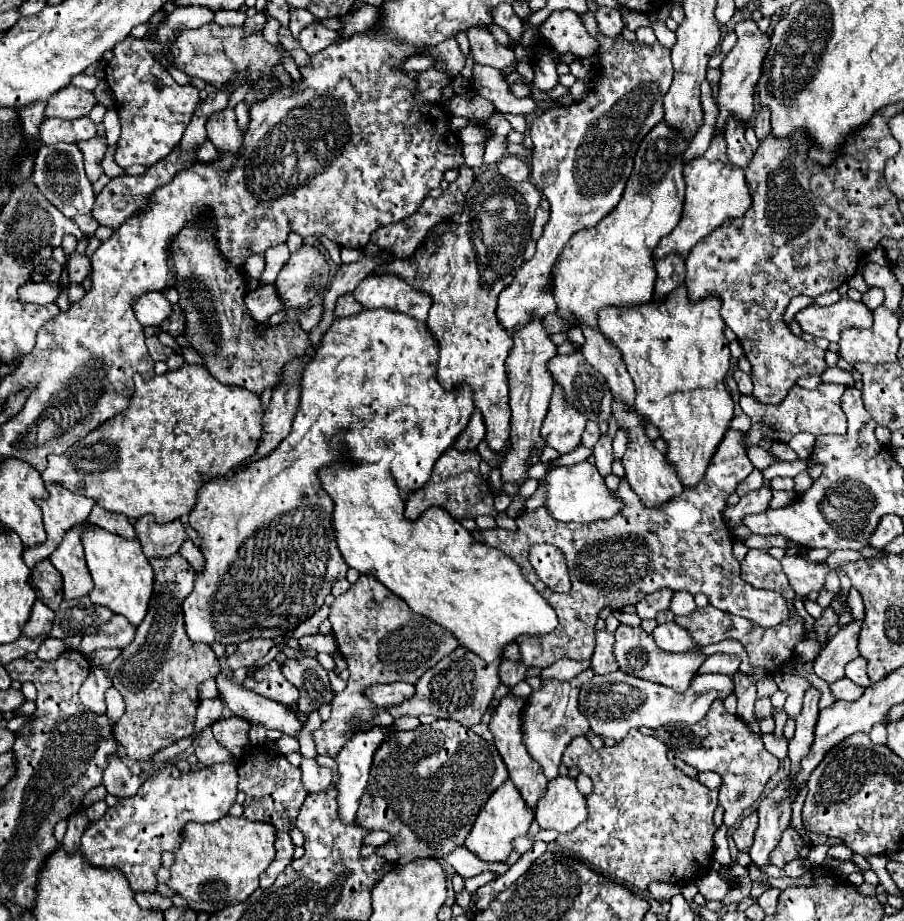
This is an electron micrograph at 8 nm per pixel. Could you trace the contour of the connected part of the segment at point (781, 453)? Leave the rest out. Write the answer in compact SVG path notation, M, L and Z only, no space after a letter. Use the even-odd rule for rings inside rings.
M772 444L772 454L776 454L776 458L778 460L796 460L798 458L798 454L788 446L788 444Z

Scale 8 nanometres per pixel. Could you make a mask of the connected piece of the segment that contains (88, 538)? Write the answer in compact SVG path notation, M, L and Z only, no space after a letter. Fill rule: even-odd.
M94 528L84 532L82 536L86 550L86 564L94 580L94 590L90 594L92 604L106 606L114 614L122 614L130 620L132 626L138 628L146 618L150 598L154 592L154 570L148 558L142 554L142 546L138 540L126 540L116 534L106 532L104 528Z

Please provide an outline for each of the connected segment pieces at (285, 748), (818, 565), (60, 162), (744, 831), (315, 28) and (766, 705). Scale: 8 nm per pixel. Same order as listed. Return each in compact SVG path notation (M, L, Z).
M282 736L282 738L276 742L276 746L278 746L278 750L286 756L286 754L298 750L298 740L292 738L292 736Z
M784 556L782 570L790 580L790 586L798 592L798 596L808 596L814 590L822 590L828 572L832 570L828 562L812 562L806 556Z
M60 142L54 146L42 144L36 156L32 180L38 186L38 190L44 194L46 200L50 200L60 212L64 212L66 218L74 218L76 214L90 214L94 206L94 194L92 194L92 184L84 174L84 164L82 164L82 152L76 144Z
M752 812L752 814L746 816L746 820L734 830L732 838L734 838L736 848L738 848L740 852L750 852L752 842L754 842L754 832L756 832L756 828L758 828L758 816L756 816L756 812Z
M310 24L308 28L304 28L304 32L300 32L300 44L302 48L312 56L318 50L328 48L328 44L336 44L338 40L338 32L324 28L322 24Z
M768 698L756 702L756 706L754 706L754 716L756 716L756 722L758 722L758 724L760 724L766 716L770 716L770 712L772 712L772 704Z

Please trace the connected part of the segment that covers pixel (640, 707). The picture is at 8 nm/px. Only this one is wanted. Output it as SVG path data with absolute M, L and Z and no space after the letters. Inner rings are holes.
M612 672L608 676L594 676L580 688L580 712L588 718L590 730L602 738L622 740L632 728L662 728L672 722L696 724L702 716L706 716L710 704L716 698L726 698L734 692L732 676L720 674L704 674L694 676L692 684L684 694L678 694L666 686L628 676L624 672Z

